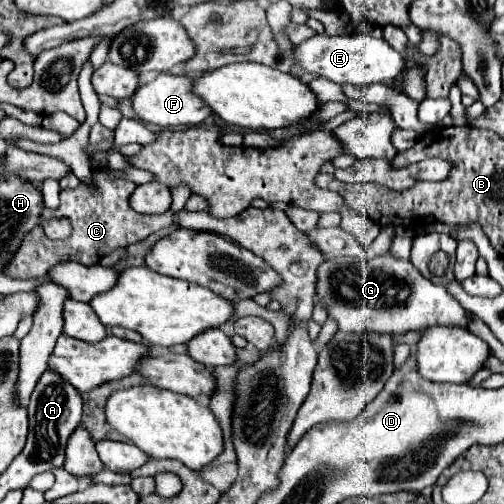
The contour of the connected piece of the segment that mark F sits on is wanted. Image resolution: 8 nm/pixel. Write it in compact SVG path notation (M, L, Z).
M161 73L153 83L141 85L137 93L131 99L135 115L149 123L157 125L161 129L171 129L171 127L191 127L203 123L209 115L213 115L211 107L205 105L205 101L193 91L193 79L187 75L171 75L171 73Z

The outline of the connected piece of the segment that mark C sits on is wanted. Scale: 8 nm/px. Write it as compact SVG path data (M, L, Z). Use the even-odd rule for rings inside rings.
M103 171L93 173L95 189L79 185L77 189L61 191L61 207L51 211L43 209L43 219L49 217L67 217L71 221L71 235L63 241L47 239L43 227L35 227L23 241L17 251L17 257L5 267L5 275L15 279L29 279L29 277L43 277L47 275L49 267L55 267L63 261L75 261L83 265L95 265L101 257L109 255L117 247L127 247L137 241L143 241L147 235L165 229L173 223L173 213L167 211L165 215L141 215L131 209L129 197L137 185L125 179L111 179Z

